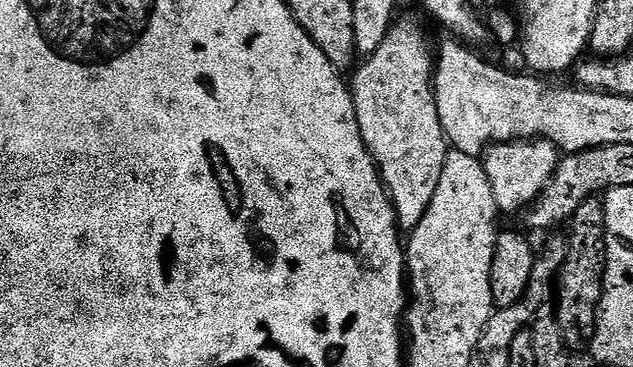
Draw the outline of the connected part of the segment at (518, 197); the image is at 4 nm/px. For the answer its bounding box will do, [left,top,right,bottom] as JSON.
[483,140,559,213]

